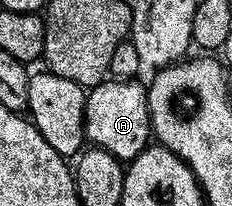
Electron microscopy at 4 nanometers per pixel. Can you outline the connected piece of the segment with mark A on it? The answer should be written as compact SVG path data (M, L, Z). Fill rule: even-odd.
M107 78L86 93L86 140L93 147L103 148L105 152L123 162L135 160L152 140L148 88L145 83L138 83L137 79L116 80Z

